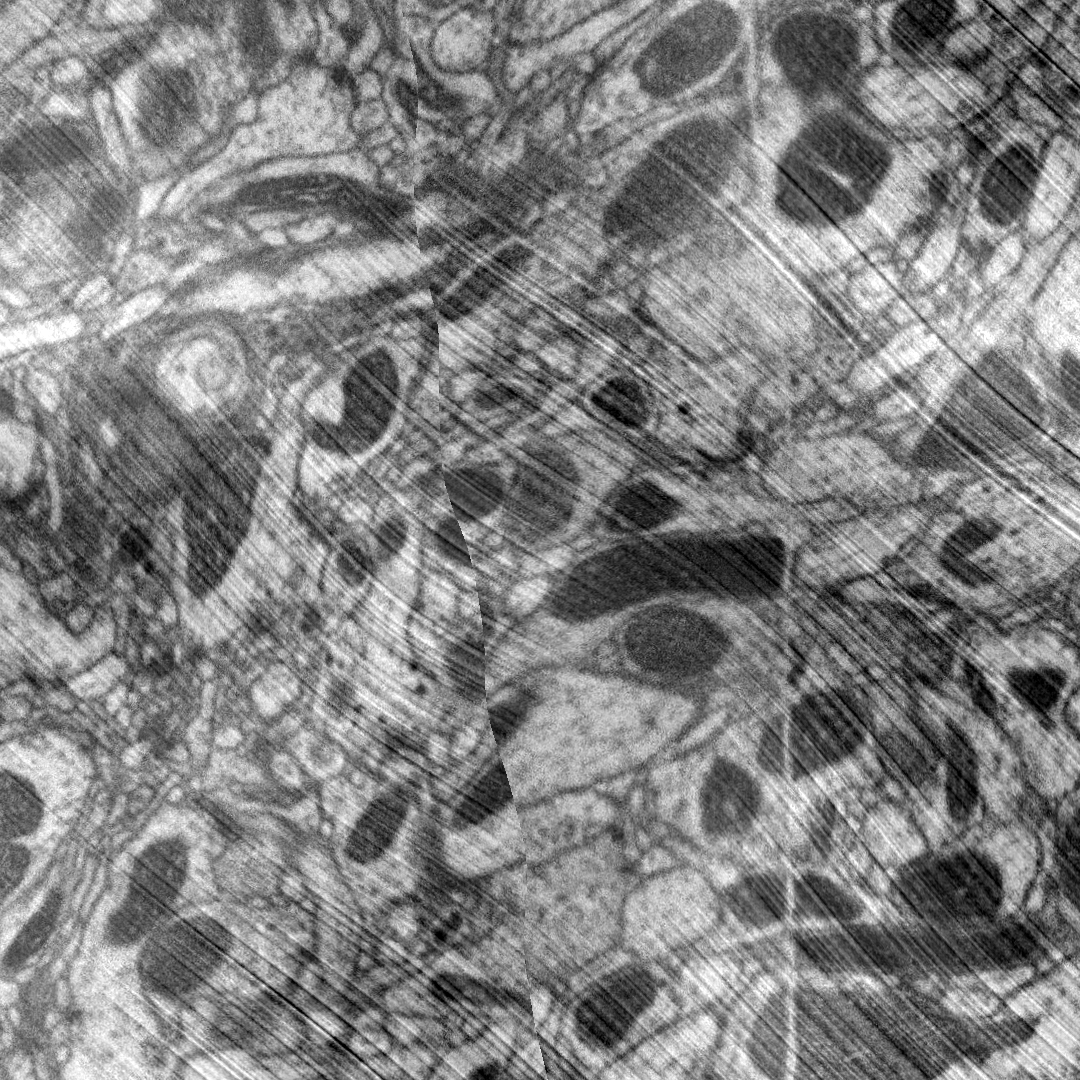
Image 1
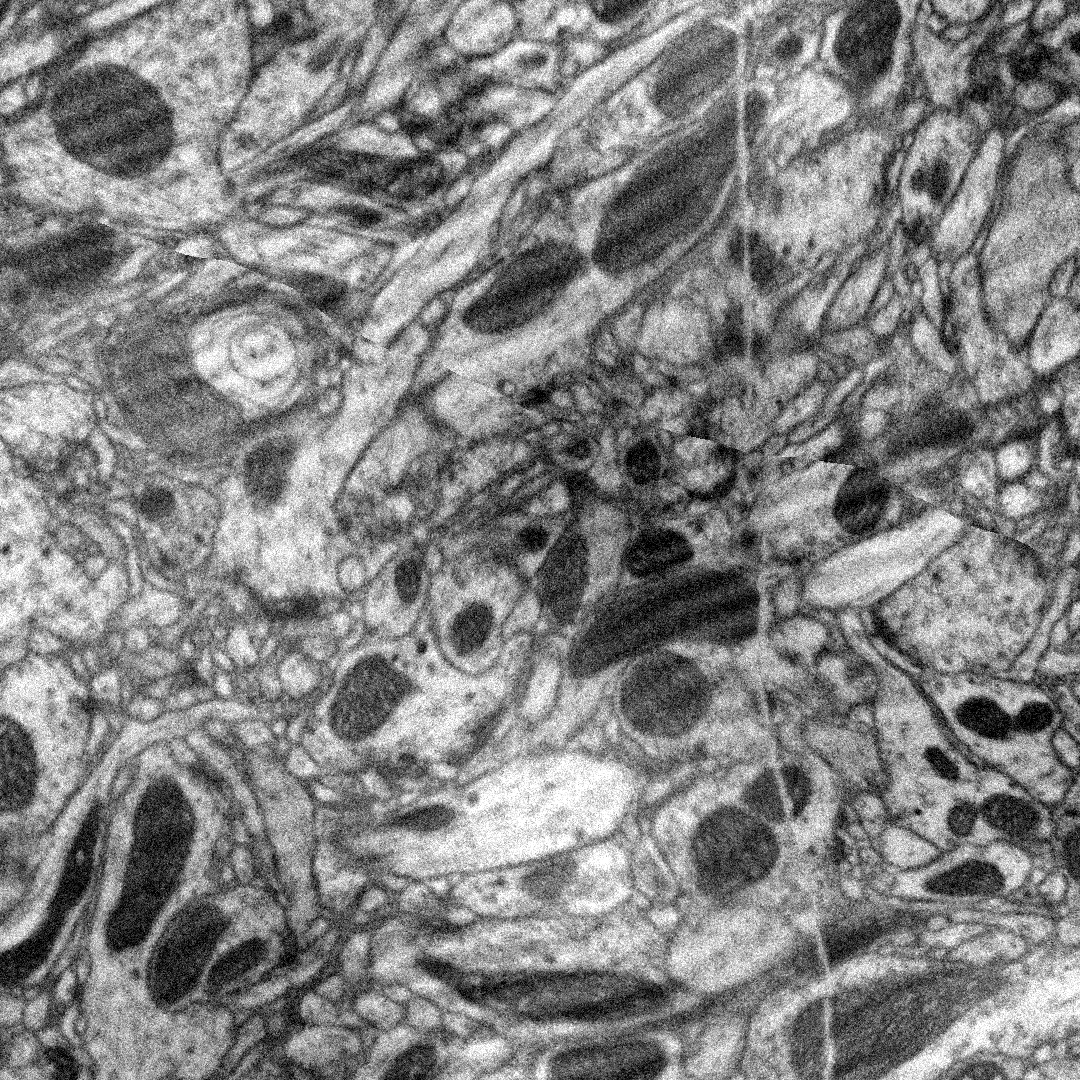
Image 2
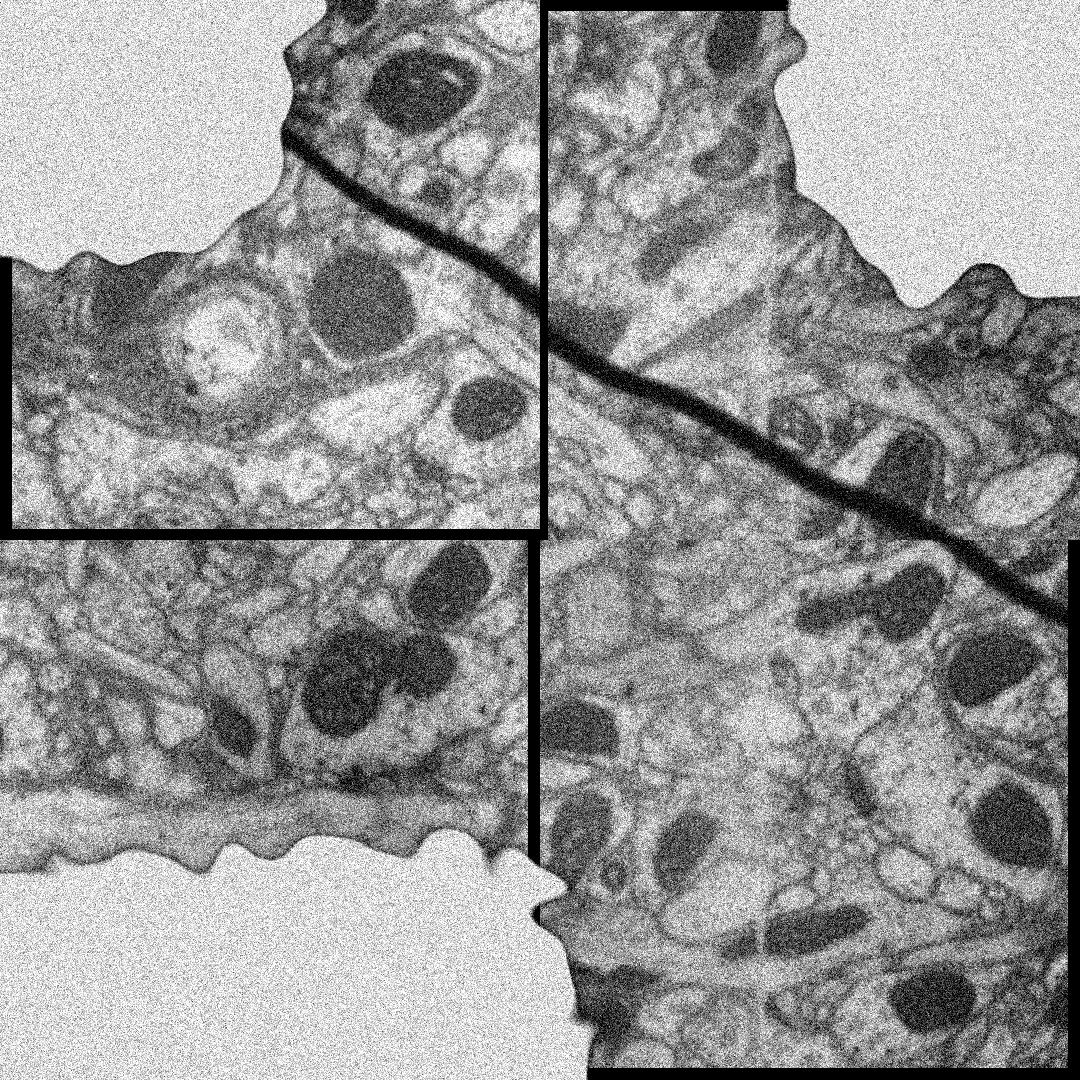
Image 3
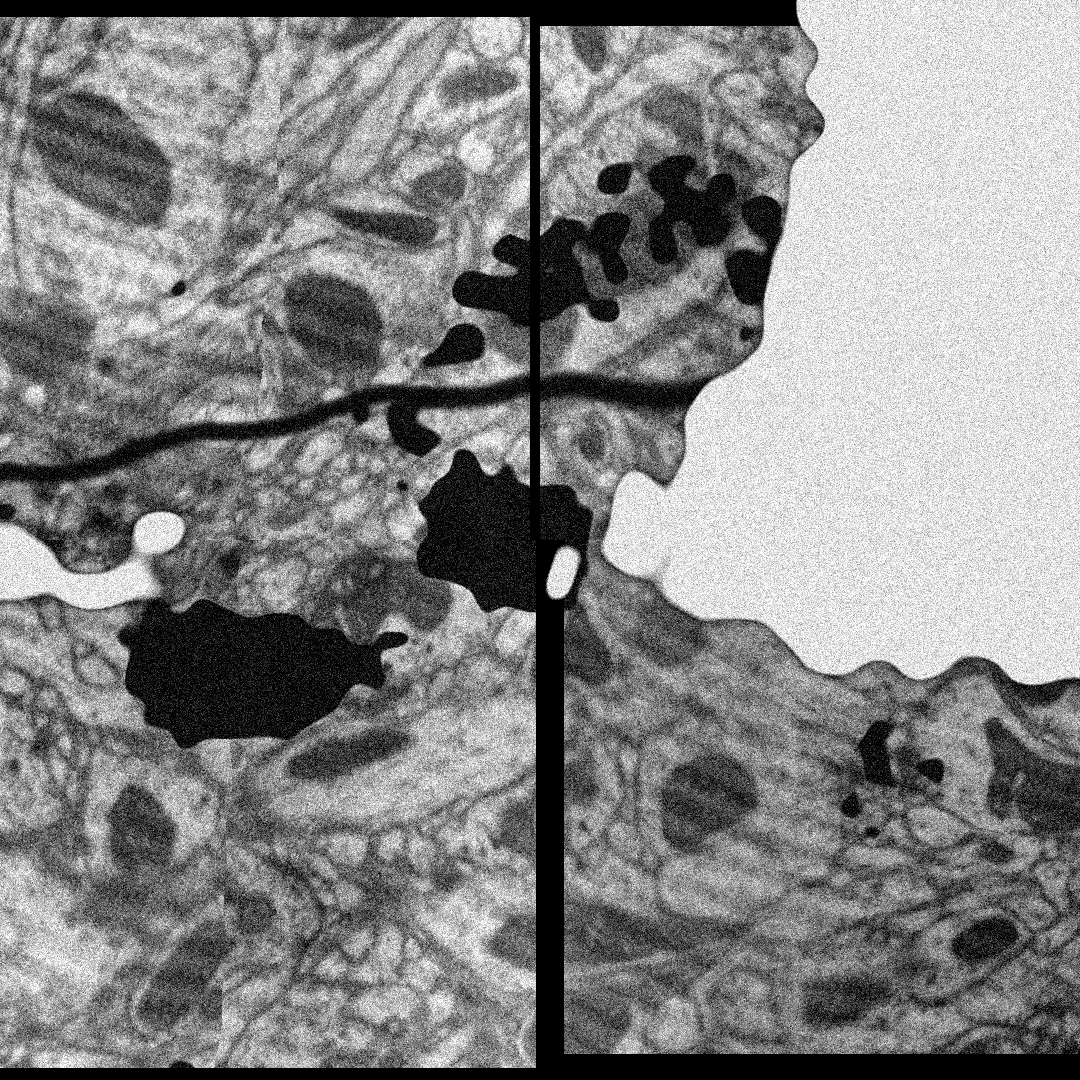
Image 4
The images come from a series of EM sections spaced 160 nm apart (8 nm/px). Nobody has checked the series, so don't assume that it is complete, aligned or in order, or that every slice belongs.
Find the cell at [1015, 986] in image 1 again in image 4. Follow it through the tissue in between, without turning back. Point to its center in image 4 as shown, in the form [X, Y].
[908, 924]

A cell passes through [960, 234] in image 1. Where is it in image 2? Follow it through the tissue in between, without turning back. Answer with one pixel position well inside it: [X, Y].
[853, 304]

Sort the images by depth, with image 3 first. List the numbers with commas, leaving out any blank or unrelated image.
3, 4, 2, 1

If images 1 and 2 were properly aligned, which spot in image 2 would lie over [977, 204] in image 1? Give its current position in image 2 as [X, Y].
[920, 186]

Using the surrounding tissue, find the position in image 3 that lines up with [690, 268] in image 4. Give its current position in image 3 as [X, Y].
[730, 261]

